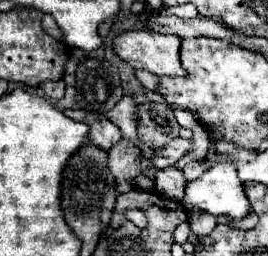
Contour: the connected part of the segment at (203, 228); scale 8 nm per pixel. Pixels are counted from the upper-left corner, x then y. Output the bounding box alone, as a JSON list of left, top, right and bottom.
[188,215,218,237]

